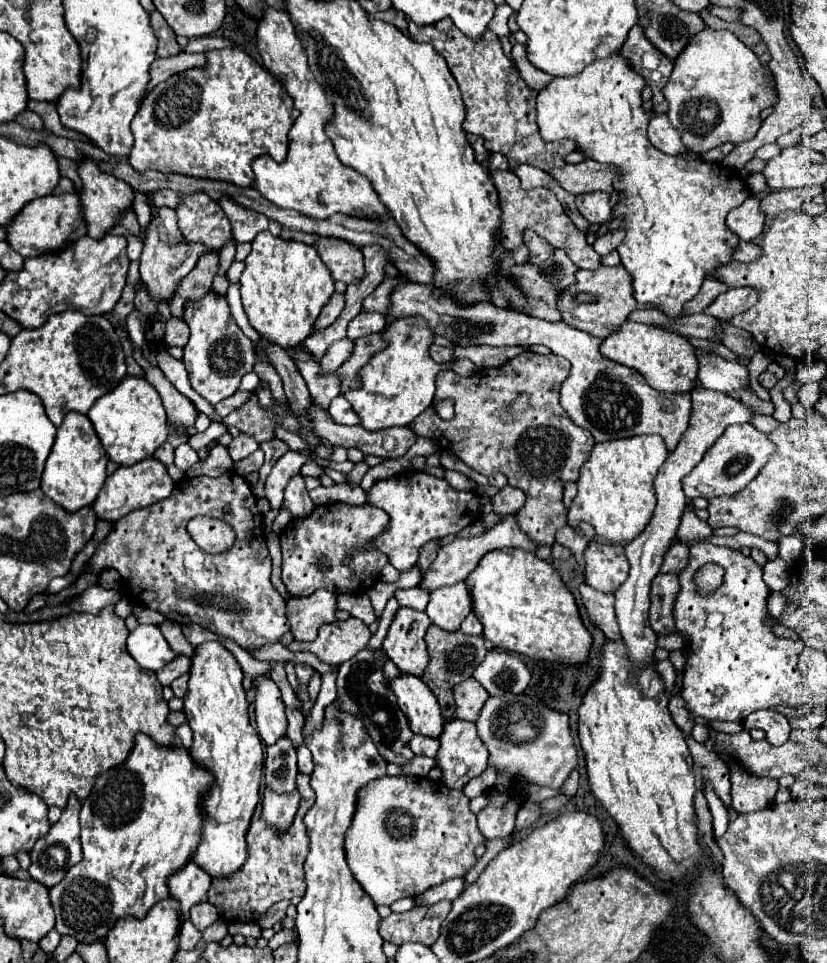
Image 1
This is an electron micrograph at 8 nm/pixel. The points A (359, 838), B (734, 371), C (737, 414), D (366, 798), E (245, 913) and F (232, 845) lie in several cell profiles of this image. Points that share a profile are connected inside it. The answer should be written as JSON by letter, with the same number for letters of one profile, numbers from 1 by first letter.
{"A":1,"B":2,"C":3,"D":1,"E":4,"F":5}

